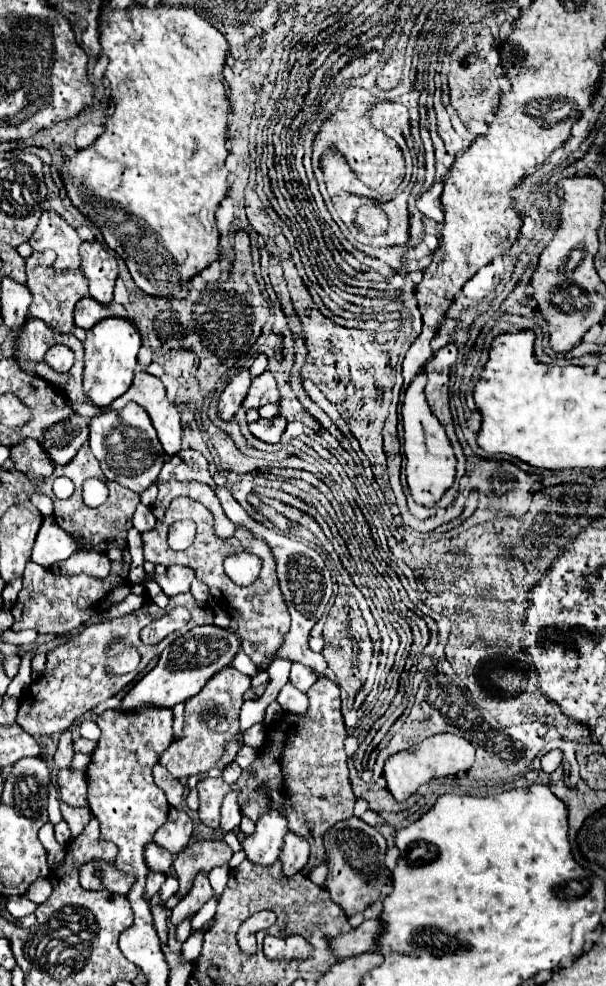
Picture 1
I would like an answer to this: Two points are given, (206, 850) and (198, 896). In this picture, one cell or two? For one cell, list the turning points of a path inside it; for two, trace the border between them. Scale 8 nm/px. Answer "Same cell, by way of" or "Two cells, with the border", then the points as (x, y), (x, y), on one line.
Two cells, with the border (181, 898), (184, 897), (190, 891), (195, 875), (198, 875), (201, 871), (205, 871), (205, 873), (208, 875)

